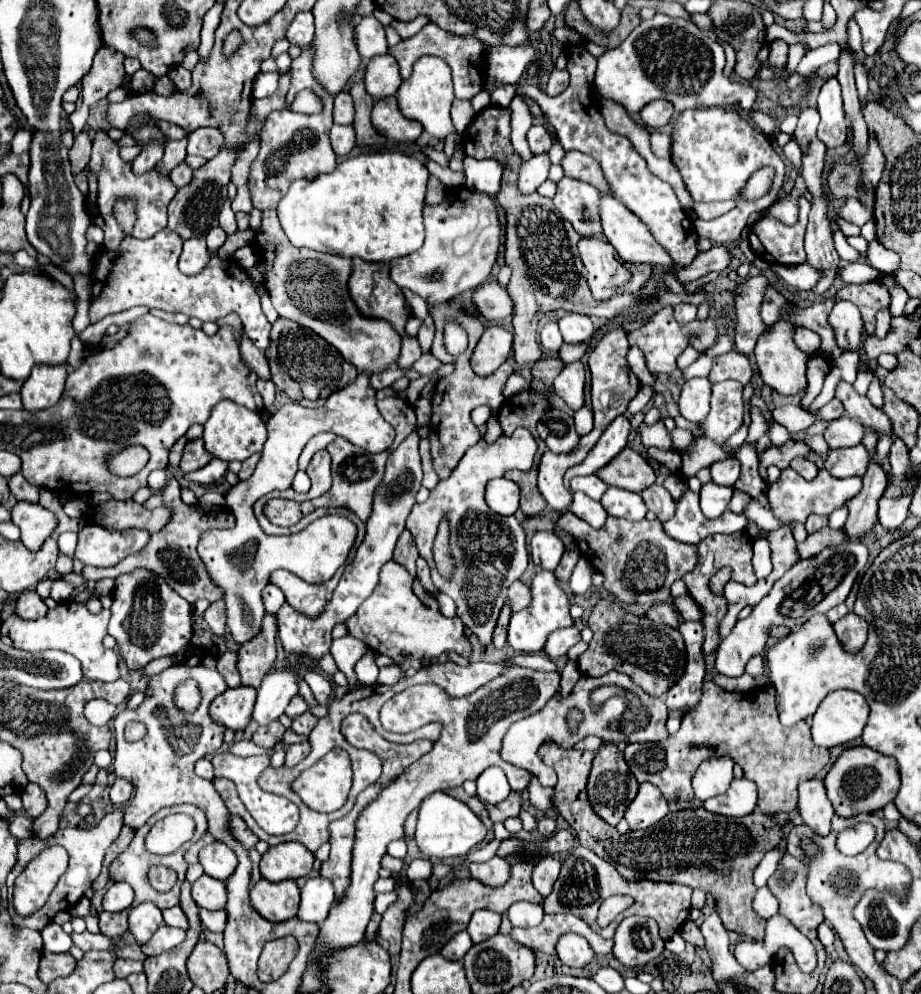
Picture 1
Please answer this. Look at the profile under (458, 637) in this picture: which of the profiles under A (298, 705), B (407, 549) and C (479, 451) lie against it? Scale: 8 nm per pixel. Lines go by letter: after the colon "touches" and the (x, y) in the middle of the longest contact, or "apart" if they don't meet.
A: apart
B: touches (404, 567)
C: touches (462, 622)

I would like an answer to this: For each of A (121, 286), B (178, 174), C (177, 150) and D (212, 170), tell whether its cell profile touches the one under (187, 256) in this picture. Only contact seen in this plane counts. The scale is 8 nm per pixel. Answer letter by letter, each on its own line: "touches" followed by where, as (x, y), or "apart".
A: touches (188, 274)
B: apart
C: apart
D: touches (194, 237)

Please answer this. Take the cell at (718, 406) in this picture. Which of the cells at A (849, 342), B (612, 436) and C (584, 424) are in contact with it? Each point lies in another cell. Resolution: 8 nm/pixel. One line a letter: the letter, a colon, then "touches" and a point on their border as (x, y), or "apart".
A: apart
B: apart
C: apart

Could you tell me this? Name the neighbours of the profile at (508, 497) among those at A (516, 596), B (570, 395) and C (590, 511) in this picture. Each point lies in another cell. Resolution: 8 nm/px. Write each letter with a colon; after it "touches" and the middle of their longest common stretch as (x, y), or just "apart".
A: apart
B: apart
C: apart

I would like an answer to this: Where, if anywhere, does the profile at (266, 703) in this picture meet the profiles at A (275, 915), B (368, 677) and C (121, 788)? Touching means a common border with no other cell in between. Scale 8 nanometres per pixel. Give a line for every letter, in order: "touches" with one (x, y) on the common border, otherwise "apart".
A: apart
B: apart
C: apart

